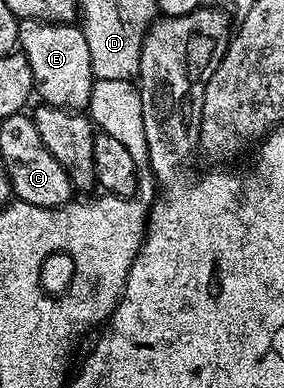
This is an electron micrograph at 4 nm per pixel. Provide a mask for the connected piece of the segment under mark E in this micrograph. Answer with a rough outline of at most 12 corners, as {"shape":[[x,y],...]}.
{"shape":[[22,20],[37,95],[86,110],[95,78],[77,23]]}

